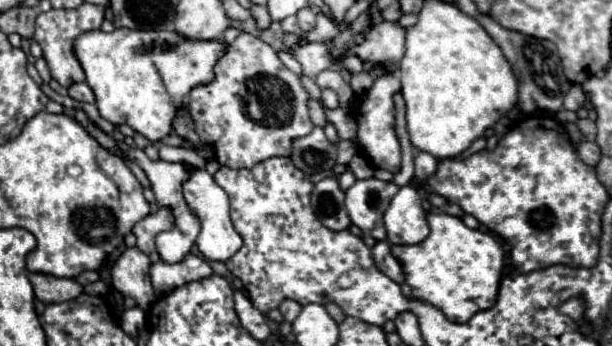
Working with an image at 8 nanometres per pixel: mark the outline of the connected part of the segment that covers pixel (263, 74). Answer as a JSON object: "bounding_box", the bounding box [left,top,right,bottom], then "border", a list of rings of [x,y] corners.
{"bounding_box":[188,34,312,168],"border":[[[240,34],[218,60],[214,82],[190,92],[188,110],[198,136],[214,148],[218,164],[252,168],[272,156],[290,156],[292,140],[312,132],[308,100],[298,74],[288,70],[276,50],[252,34]]]}

